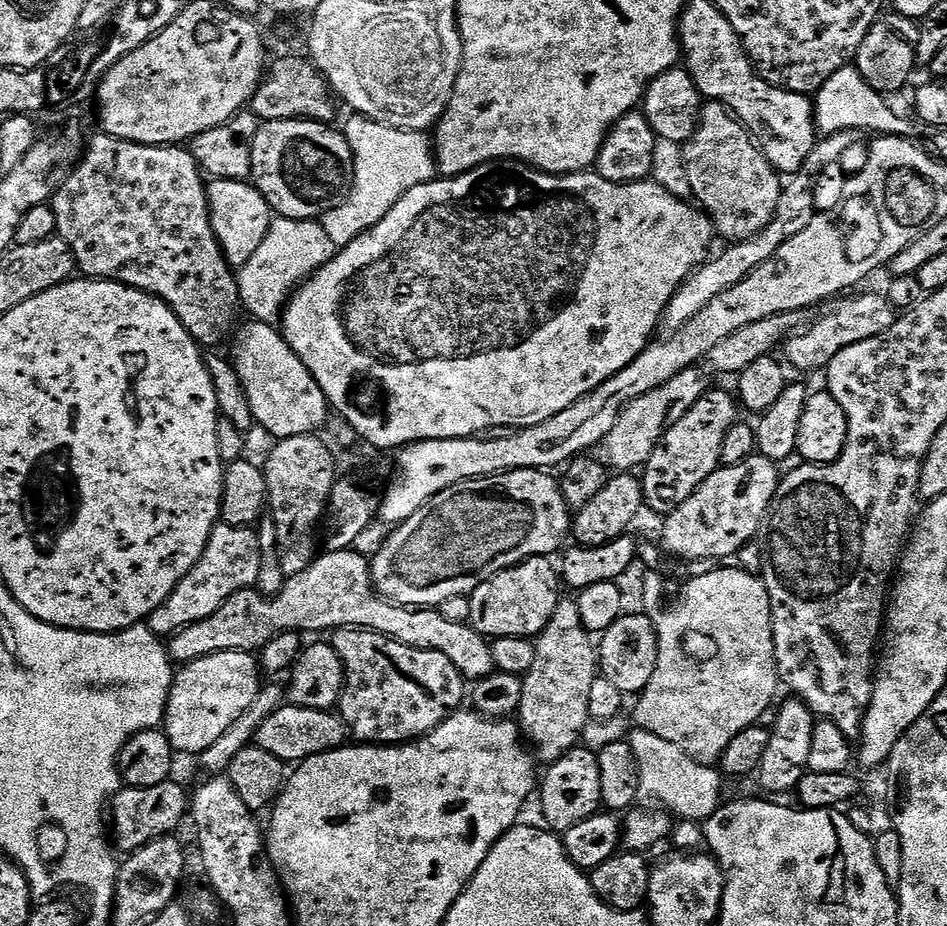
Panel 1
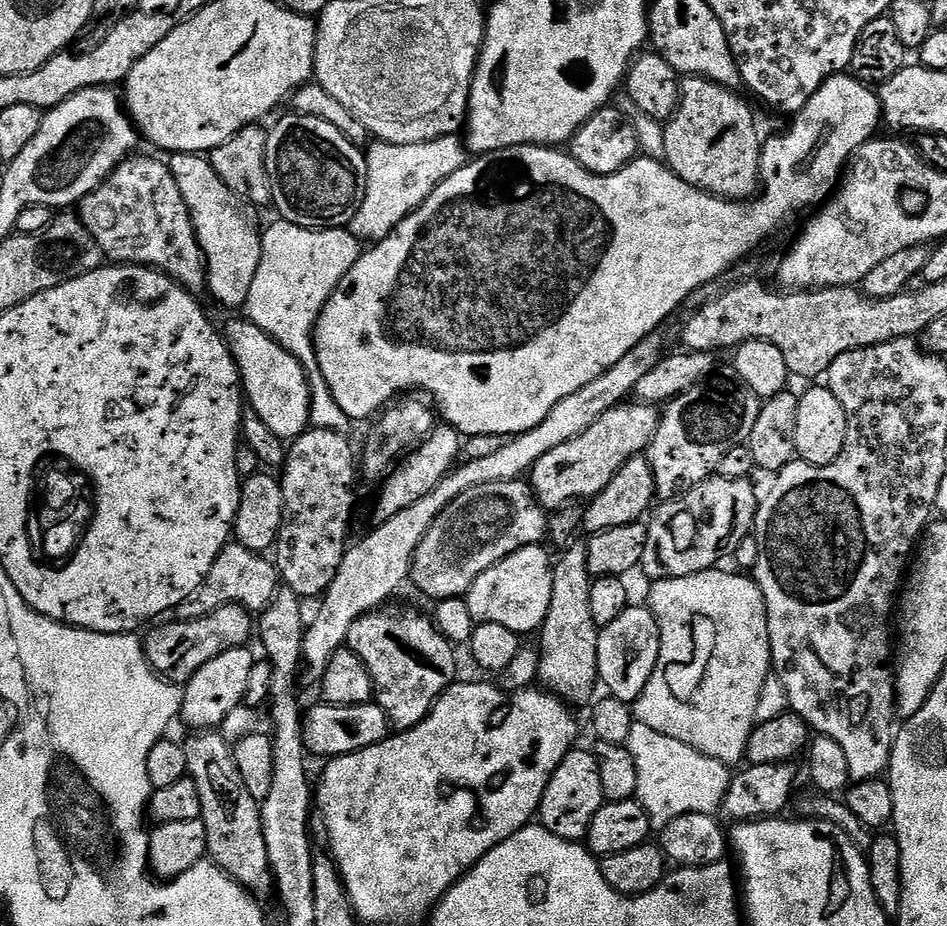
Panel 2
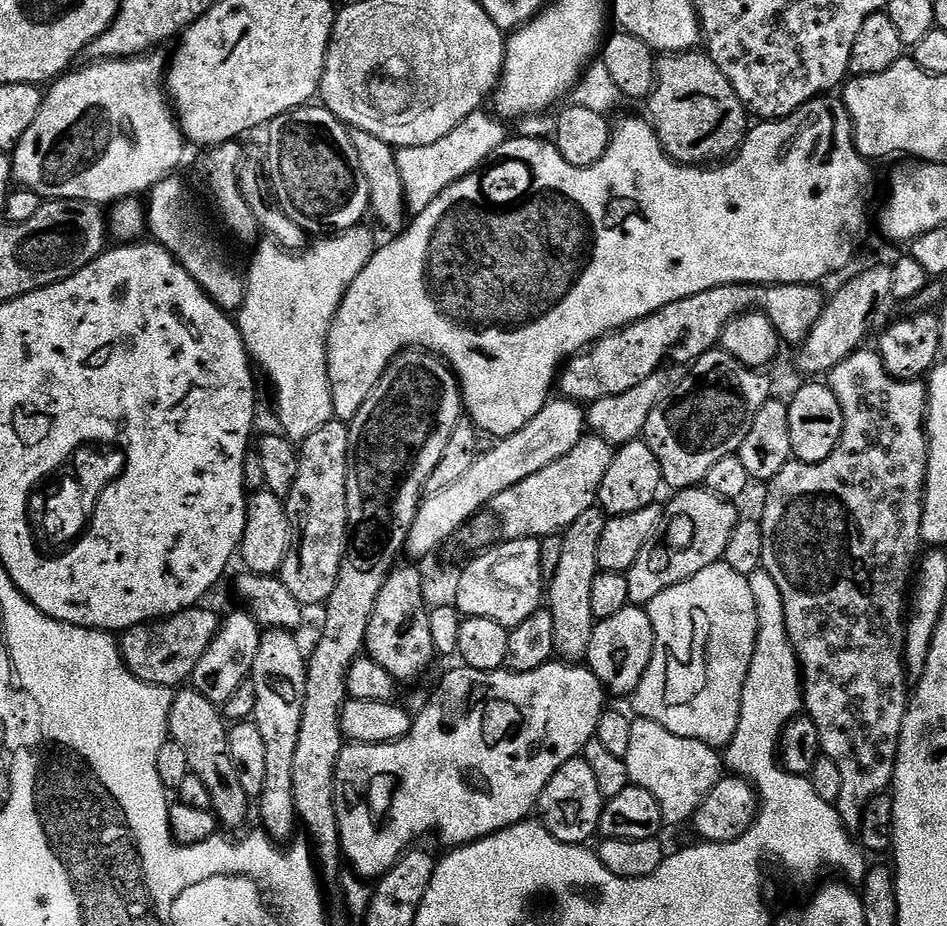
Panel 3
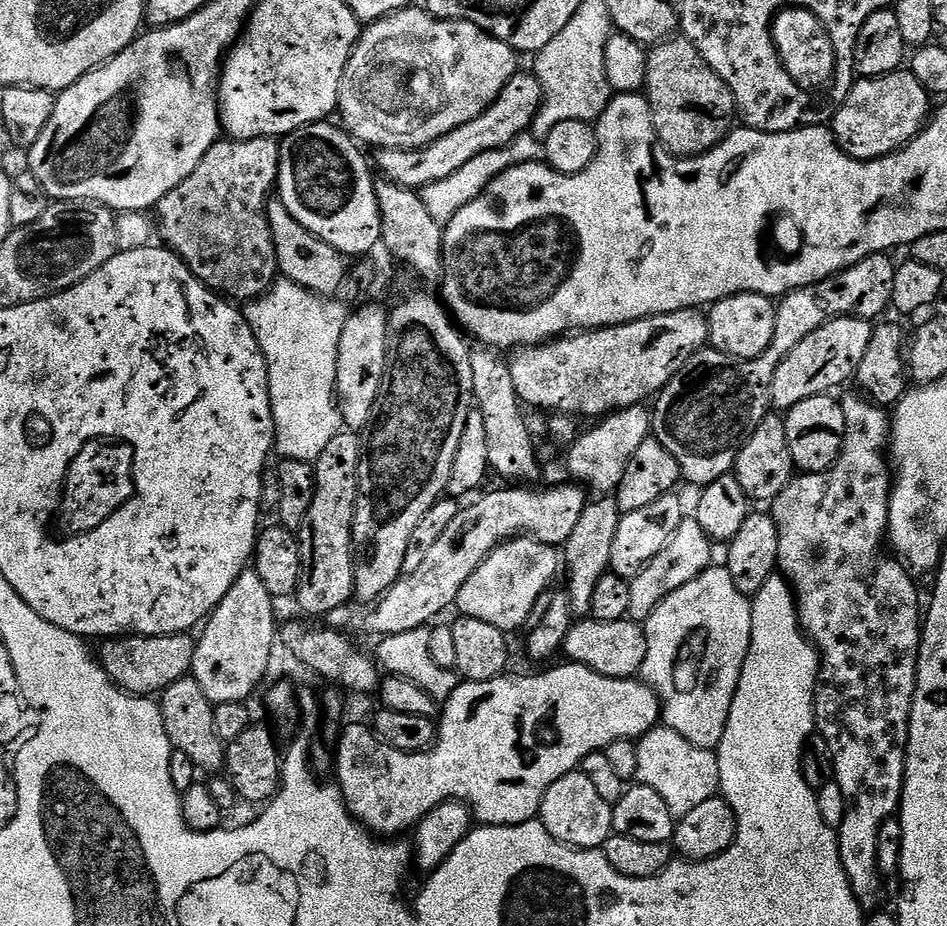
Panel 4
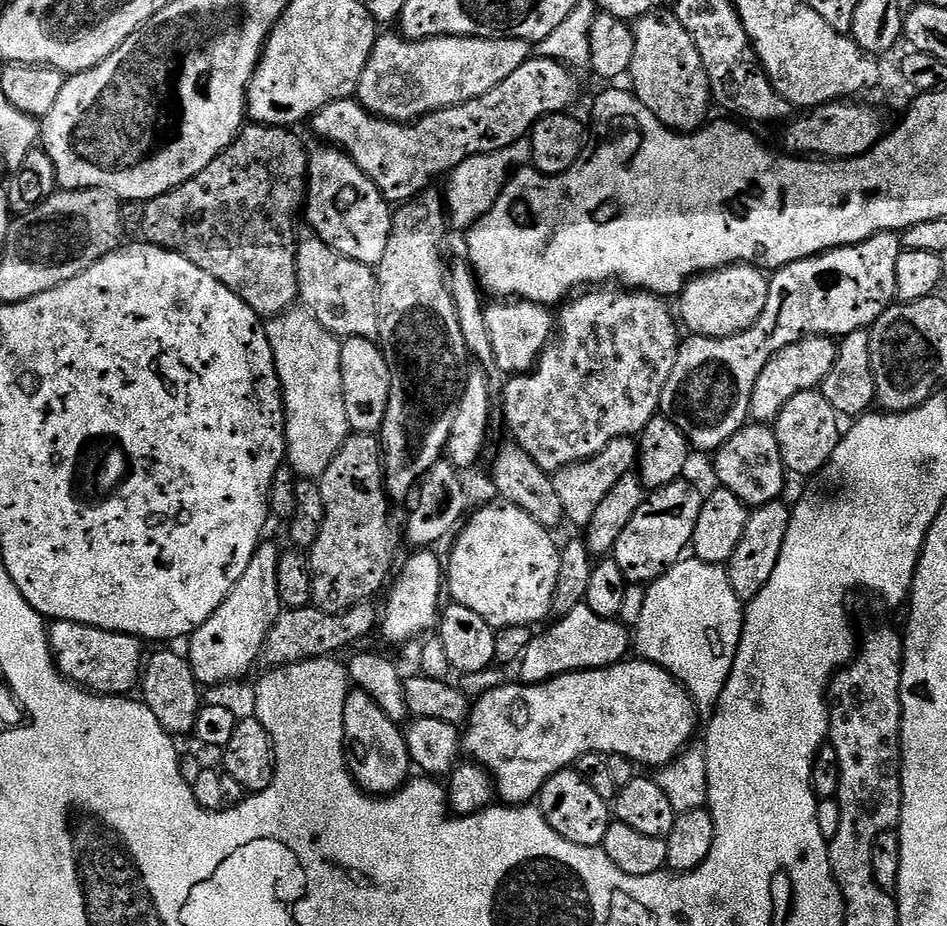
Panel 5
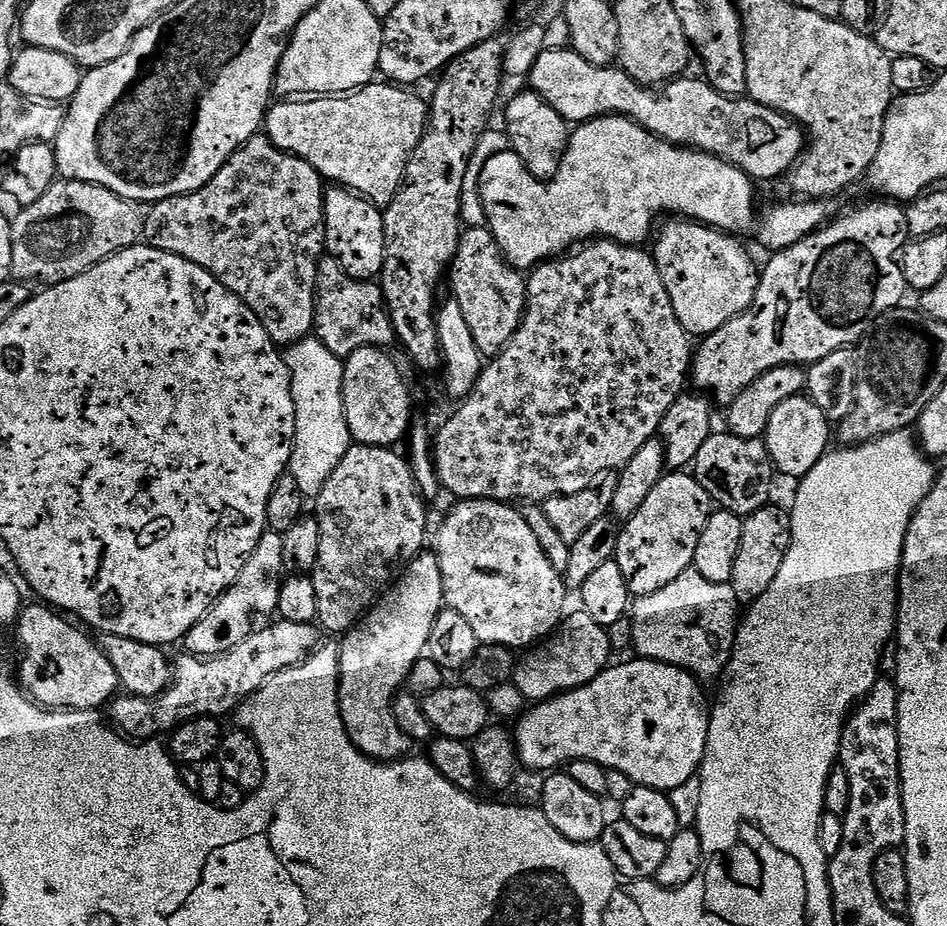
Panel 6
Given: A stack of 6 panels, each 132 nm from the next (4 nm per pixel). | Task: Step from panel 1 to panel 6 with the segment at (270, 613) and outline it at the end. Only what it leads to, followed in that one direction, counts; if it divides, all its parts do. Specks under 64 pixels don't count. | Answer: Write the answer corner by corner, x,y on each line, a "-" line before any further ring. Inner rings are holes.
35,602
23,609
20,613
20,619
16,621
14,625
14,633
16,632
16,640
20,643
20,668
18,664
18,683
31,700
35,700
41,708
47,708
49,710
63,710
65,712
95,712
97,710
103,709
104,707
111,705
114,697
121,691
120,679
118,674
115,673
114,666
110,664
110,659
107,658
106,654
101,650
99,643
95,639
91,640
87,636
89,633
85,631
83,627
77,626
71,619
65,618
59,611
53,610
51,607
45,606
43,603

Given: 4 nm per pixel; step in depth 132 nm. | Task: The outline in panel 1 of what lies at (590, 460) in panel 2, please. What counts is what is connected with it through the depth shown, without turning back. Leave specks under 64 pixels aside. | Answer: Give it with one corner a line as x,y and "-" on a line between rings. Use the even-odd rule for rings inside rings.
697,366
682,370
682,374
670,378
670,382
662,382
658,390
650,390
650,394
642,394
642,398
634,398
634,402
625,406
618,422
614,422
614,430
610,430
602,445
603,451
608,451
607,463
612,468
616,467
617,473
628,474
643,469
650,454
654,454
660,445
660,439
668,432
668,427
682,419
692,409
694,402
710,391
709,373
704,373
702,369

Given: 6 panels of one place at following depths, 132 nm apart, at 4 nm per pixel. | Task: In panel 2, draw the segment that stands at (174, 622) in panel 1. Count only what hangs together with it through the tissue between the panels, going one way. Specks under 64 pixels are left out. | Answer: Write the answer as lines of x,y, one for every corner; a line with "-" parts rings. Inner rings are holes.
229,542
222,550
222,554
218,554
214,566
210,566
210,574
206,574
204,584
198,586
198,590
194,590
194,594
190,594
186,602
182,602
175,608
174,616
177,620
202,618
227,604
240,604
249,612
259,614
266,606
270,606
281,584
276,565
267,555
251,552
246,550
246,546

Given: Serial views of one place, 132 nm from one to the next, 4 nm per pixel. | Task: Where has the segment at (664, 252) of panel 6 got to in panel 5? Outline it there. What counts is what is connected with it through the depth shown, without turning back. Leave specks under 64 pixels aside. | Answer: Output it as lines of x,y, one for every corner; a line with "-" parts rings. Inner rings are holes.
732,264
717,272
705,272
689,280
678,297
678,316
691,335
706,338
726,338
746,329
766,310
769,277
750,264

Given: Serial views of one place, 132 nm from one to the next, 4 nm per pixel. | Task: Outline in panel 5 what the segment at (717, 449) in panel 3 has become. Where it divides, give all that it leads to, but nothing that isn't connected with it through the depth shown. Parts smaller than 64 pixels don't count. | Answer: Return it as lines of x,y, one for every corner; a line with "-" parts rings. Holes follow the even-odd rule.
880,232
864,240
861,244
847,244
845,248
831,248
820,256
811,256
794,262
785,268
775,269
768,282
766,310
751,324
745,332
739,332
726,338
706,338
689,335
678,350
674,374
662,390
660,412
667,416
688,440
693,449
700,452
715,453
734,434
738,434
749,423
752,411
750,400
754,394
754,382
758,374
786,346
803,340
809,334
823,334
829,338
843,338
851,332
863,332
871,329
876,319
897,299
894,266
902,251
902,240
897,233

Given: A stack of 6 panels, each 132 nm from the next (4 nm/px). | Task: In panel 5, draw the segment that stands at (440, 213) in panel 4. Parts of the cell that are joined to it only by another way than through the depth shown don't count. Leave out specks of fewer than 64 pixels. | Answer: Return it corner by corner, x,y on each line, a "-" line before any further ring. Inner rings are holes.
528,138
514,142
497,152
466,158
466,162
462,162
447,177
446,216
451,227
455,231
457,228
460,234
467,233
469,228
474,227
491,210
494,202
498,202
502,190
508,185
514,173
523,169
531,159
532,142

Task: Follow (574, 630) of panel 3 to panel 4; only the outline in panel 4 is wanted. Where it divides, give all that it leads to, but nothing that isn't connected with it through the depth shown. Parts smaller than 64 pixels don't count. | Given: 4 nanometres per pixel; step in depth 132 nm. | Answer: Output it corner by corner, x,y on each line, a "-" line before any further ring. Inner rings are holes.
596,498
596,501
585,503
582,510
582,518
574,525
570,538
562,546
562,564
568,567
568,605
577,617
584,618
590,613
590,601
594,599
594,586
598,586
598,578
602,578
612,567
610,562
610,549
614,547
614,534
618,534
618,522
621,518
621,511
612,498

